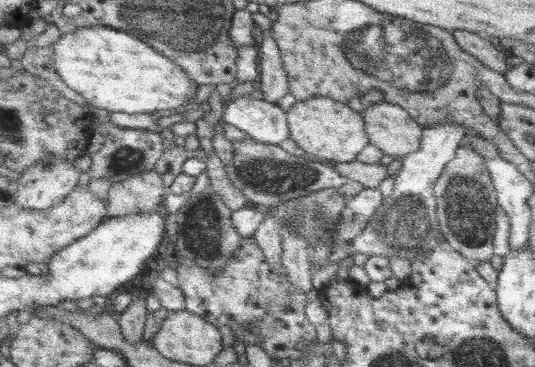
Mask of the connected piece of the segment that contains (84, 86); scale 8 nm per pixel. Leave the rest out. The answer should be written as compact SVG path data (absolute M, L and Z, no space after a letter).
M108 26L82 27L76 32L63 34L52 47L54 47L56 67L64 81L81 93L93 106L107 110L109 113L120 111L132 114L154 114L158 111L170 111L187 106L188 101L198 93L196 85L199 85L199 82L194 81L177 61L166 57L146 41L123 30Z

